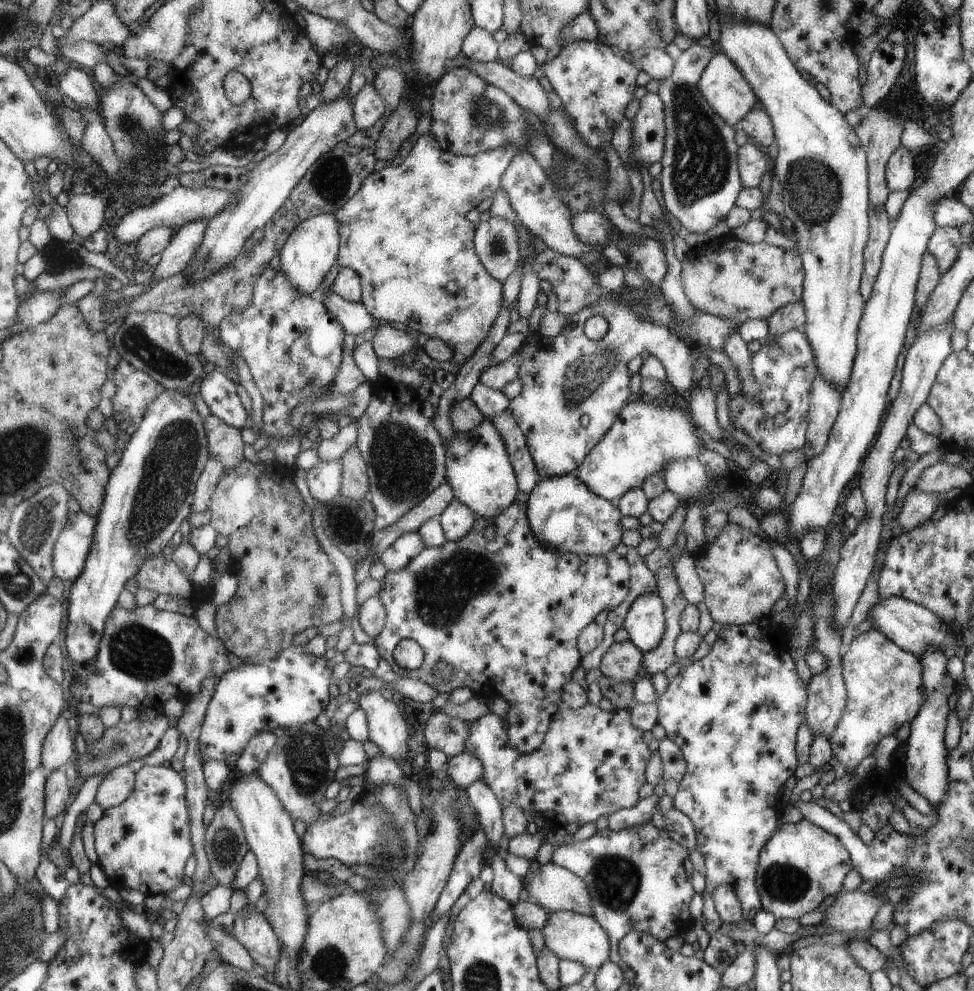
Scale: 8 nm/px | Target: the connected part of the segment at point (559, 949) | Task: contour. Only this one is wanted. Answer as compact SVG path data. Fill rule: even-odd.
M553 911L547 915L545 924L540 928L544 946L557 958L575 961L588 970L596 970L609 960L609 937L592 916L580 915L571 911Z

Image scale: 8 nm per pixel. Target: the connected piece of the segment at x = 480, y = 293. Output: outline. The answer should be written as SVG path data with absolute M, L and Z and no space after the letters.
M428 132L418 136L409 154L402 161L388 162L383 169L377 172L373 170L369 173L363 179L357 192L349 200L346 200L343 206L336 208L333 212L340 224L337 262L342 267L351 267L359 275L362 290L360 303L364 304L366 311L370 313L375 322L379 320L383 324L397 322L397 324L404 324L414 335L421 335L422 339L431 337L442 340L452 352L448 361L455 366L460 367L474 354L482 344L483 339L489 334L489 330L502 308L502 282L499 282L486 271L482 261L479 260L477 253L473 250L473 228L476 226L473 226L473 223L469 224L463 216L467 210L473 209L473 206L457 206L457 204L477 204L487 196L491 197L499 188L500 176L510 164L513 156L514 152L511 147L491 149L471 156L457 155L442 149L435 137Z

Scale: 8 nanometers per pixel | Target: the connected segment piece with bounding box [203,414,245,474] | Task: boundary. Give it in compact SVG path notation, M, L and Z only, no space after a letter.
M211 414L205 418L203 424L205 424L209 455L221 462L224 468L222 474L225 474L245 458L243 453L245 445L241 441L240 430L225 424Z

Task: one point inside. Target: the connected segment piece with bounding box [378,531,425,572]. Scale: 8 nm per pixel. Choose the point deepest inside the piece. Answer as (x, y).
(407, 545)

